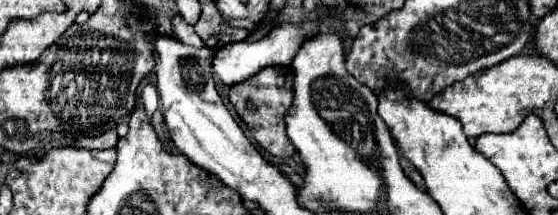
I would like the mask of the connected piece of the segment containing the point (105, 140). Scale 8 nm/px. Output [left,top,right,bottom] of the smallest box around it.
[75,129,117,149]

